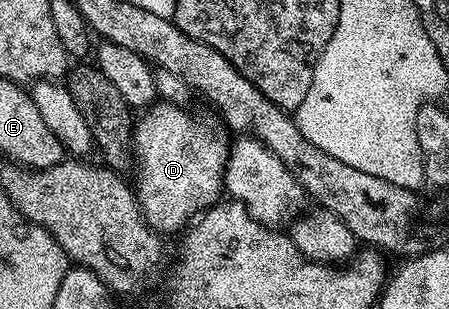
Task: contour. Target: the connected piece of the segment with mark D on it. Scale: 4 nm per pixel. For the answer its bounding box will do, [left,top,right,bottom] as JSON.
[131,102,228,233]

